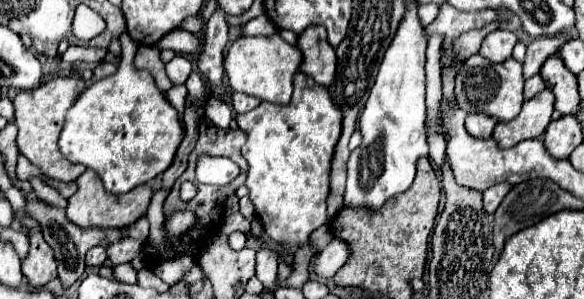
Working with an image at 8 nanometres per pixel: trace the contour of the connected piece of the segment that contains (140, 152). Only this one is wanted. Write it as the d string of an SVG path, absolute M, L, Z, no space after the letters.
M121 34L119 42L121 66L113 76L95 82L79 96L65 118L59 138L61 154L69 162L83 164L99 174L109 194L125 194L165 172L183 140L177 110L155 86L151 74L137 70L133 64L137 42L129 34Z

